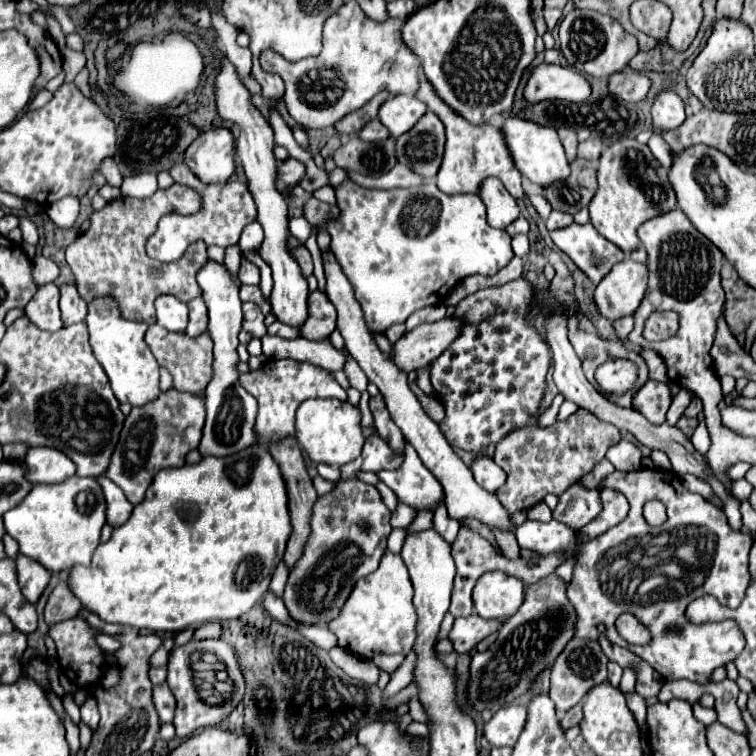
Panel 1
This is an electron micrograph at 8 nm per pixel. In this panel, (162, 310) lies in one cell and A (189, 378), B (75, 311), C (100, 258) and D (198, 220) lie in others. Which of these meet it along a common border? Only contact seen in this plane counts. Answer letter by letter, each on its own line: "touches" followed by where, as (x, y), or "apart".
A: touches (168, 331)
B: apart
C: touches (163, 296)
D: apart

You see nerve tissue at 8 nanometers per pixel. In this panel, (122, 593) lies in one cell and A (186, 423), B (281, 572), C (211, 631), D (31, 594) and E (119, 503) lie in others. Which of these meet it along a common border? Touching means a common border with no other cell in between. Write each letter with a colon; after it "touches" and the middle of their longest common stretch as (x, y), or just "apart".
A: touches (154, 477)
B: touches (273, 574)
C: touches (208, 621)
D: apart
E: touches (127, 519)

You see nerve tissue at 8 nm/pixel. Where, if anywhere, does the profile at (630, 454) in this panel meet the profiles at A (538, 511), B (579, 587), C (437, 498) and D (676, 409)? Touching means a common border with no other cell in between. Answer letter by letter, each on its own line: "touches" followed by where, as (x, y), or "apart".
A: apart
B: touches (628, 470)
C: apart
D: apart

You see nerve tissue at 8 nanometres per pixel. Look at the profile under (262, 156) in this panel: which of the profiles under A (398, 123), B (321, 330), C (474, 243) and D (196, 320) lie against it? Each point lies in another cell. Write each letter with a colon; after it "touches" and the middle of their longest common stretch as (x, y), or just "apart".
A: apart
B: touches (307, 310)
C: touches (288, 226)
D: apart

